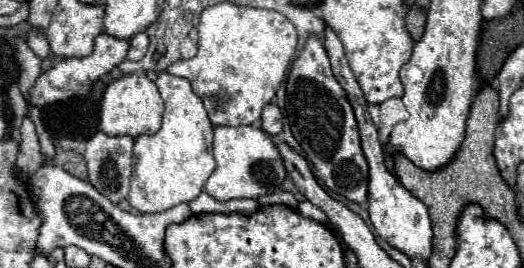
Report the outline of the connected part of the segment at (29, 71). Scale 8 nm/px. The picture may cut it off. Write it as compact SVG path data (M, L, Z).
M17 39L17 63L19 63L19 89L25 99L29 99L29 91L37 77L41 75L41 59L29 49L29 45Z

